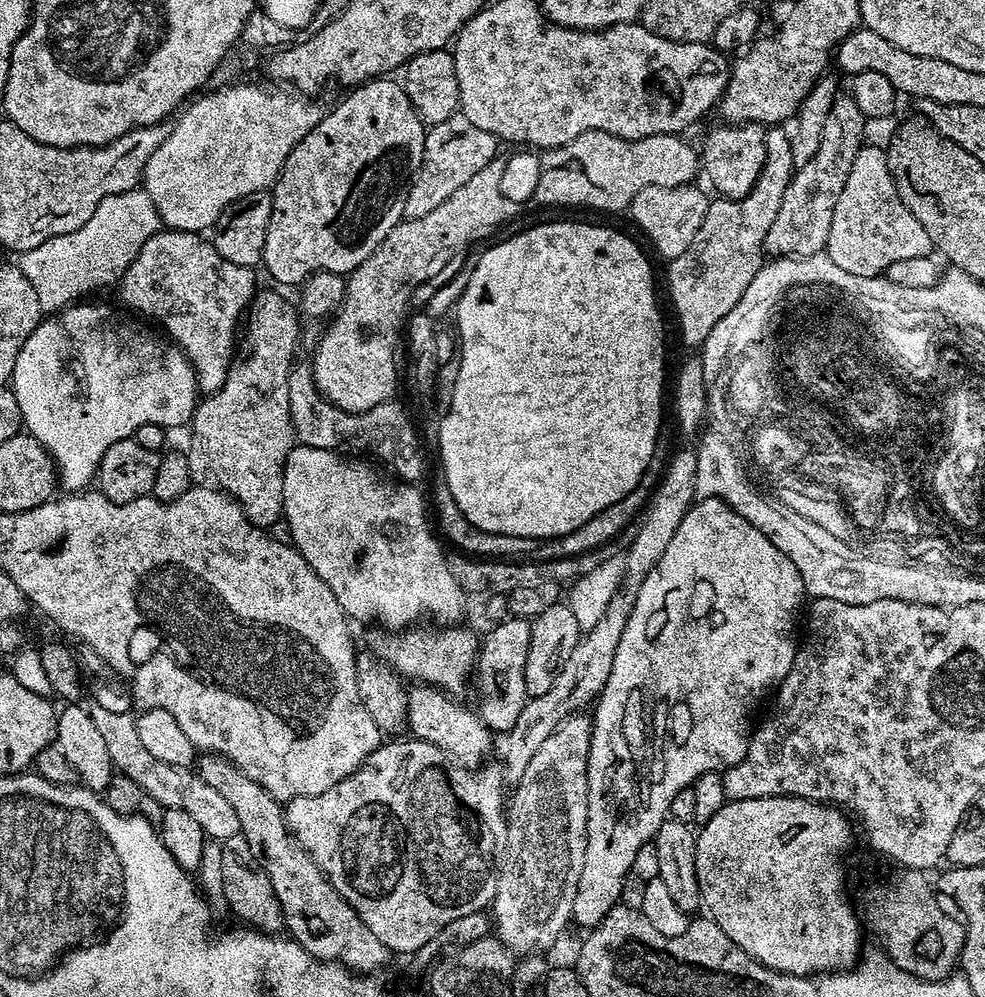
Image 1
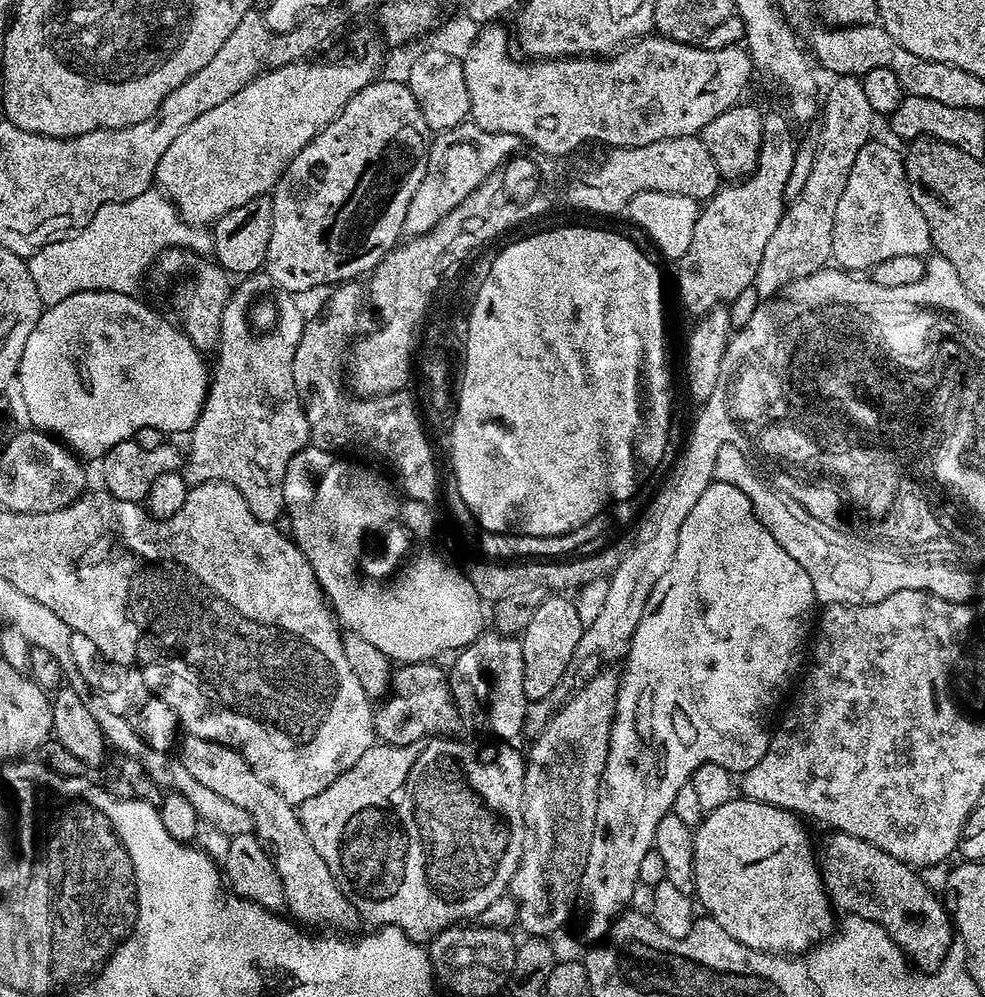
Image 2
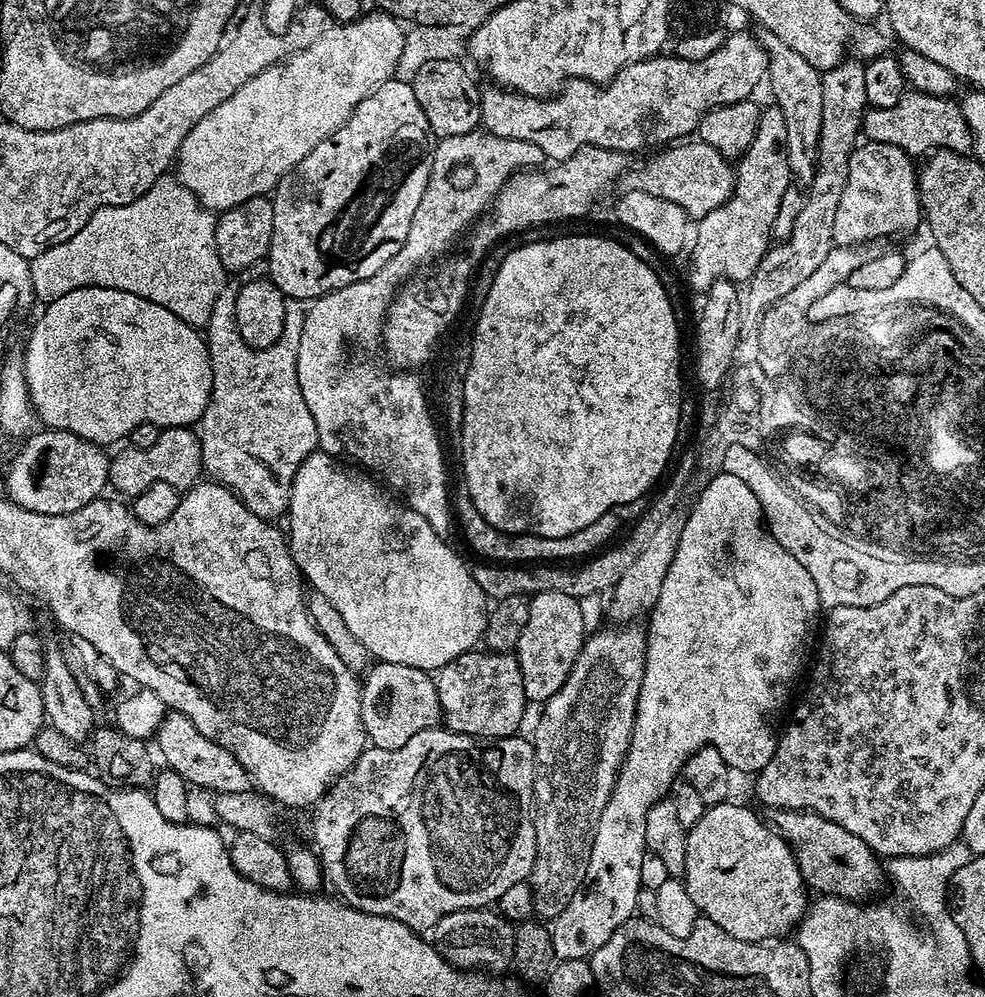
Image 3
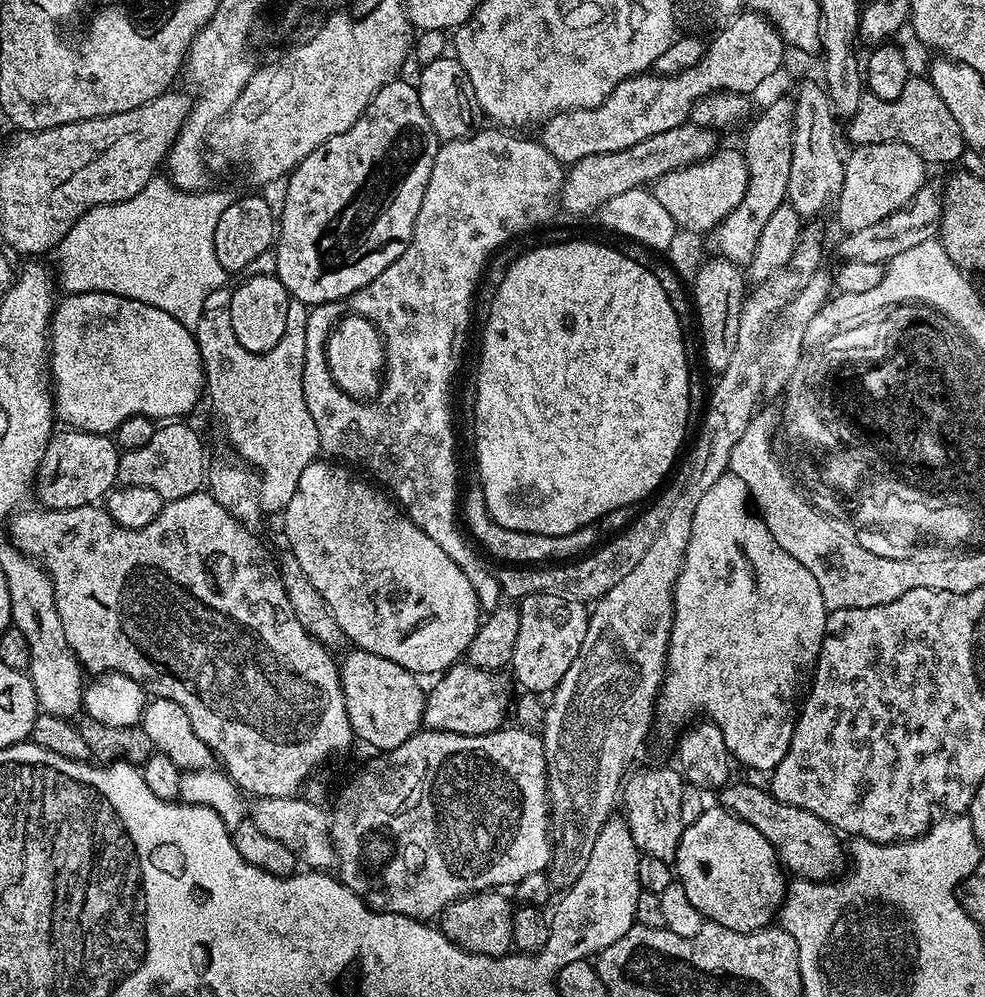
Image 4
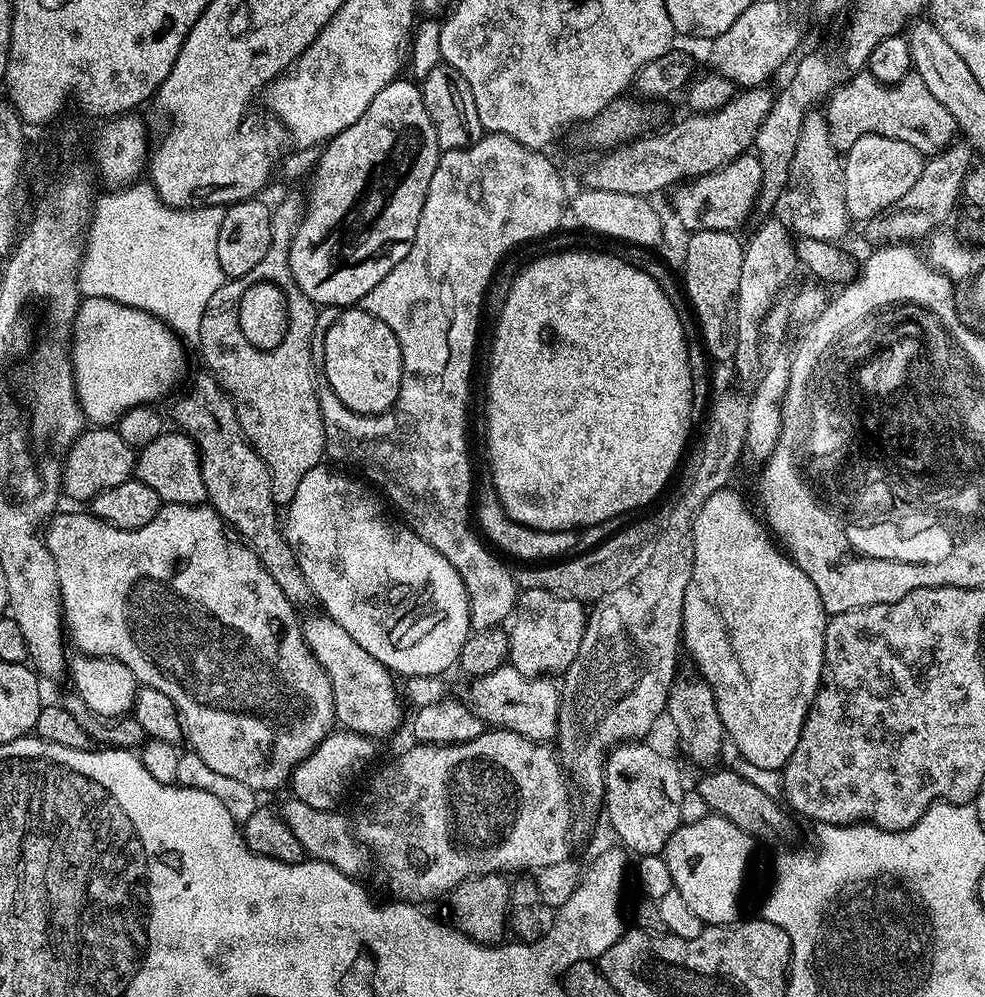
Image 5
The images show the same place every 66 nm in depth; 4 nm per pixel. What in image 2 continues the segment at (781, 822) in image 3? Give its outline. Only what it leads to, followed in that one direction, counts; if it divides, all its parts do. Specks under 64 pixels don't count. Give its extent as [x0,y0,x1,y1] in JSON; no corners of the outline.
[818,831,954,970]

